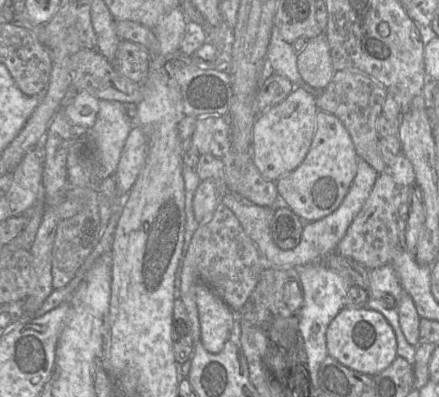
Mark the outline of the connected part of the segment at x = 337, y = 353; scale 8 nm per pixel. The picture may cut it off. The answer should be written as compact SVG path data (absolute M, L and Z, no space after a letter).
M366 307L342 308L327 328L326 345L329 356L368 376L385 370L398 355L393 328L380 312Z

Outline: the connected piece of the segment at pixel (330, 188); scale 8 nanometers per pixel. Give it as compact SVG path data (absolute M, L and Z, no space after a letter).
M318 111L309 152L294 171L276 181L279 197L306 222L320 220L336 211L357 174L358 154L345 125L335 115Z

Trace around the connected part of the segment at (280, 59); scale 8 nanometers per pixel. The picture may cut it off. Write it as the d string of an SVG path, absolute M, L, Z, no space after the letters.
M274 25L267 49L267 64L270 71L288 78L295 86L302 86L311 94L314 90L302 79L297 65L298 53L292 44L281 36L279 29Z

